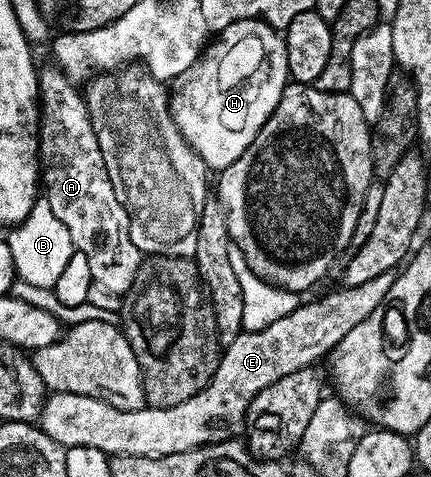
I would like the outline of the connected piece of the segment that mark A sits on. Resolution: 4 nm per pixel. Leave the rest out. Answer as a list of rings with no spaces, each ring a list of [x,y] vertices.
[[[50,66],[39,71],[39,161],[45,198],[61,225],[69,229],[76,251],[85,253],[92,284],[119,297],[133,285],[141,262],[141,253],[131,240],[131,219],[105,169],[84,92],[75,88],[60,67]]]

